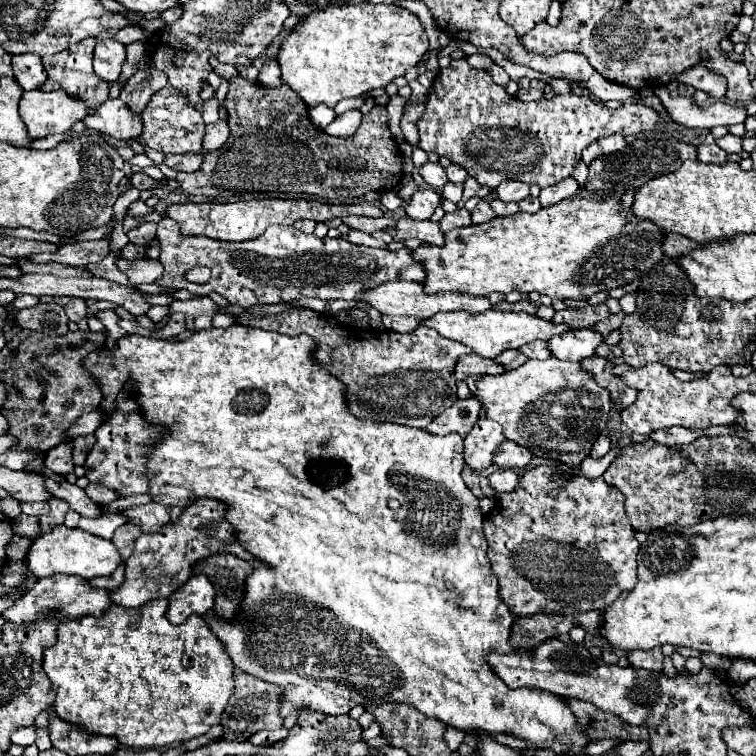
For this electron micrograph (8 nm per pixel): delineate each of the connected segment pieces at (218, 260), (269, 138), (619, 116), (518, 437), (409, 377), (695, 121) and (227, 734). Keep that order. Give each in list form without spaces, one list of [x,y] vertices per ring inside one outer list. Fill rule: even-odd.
[[[165,215],[157,223],[155,237],[159,241],[159,261],[163,265],[163,277],[155,281],[157,285],[187,289],[193,295],[209,295],[215,291],[241,309],[249,309],[253,305],[289,303],[301,297],[351,301],[357,293],[361,293],[361,289],[369,289],[369,285],[401,279],[421,283],[425,279],[423,265],[413,261],[407,247],[397,251],[359,247],[343,239],[319,239],[315,235],[305,235],[289,225],[271,225],[257,239],[229,243],[207,237],[183,237],[179,233],[179,225]],[[199,265],[211,269],[211,279],[203,285],[185,281],[185,271]]]
[[[243,77],[231,79],[229,95],[225,99],[227,123],[231,129],[229,139],[221,149],[205,153],[203,165],[195,173],[177,173],[181,189],[189,195],[207,197],[219,203],[233,203],[243,199],[349,199],[363,197],[369,191],[391,191],[403,179],[403,155],[387,127],[387,109],[375,105],[371,113],[363,115],[361,129],[351,137],[329,137],[317,129],[307,115],[307,105],[293,89],[281,85],[279,89],[265,89]]]
[[[465,57],[439,69],[427,97],[427,109],[417,123],[423,151],[449,157],[489,189],[511,179],[535,183],[541,189],[555,185],[571,175],[581,151],[597,137],[613,133],[629,137],[665,125],[651,107],[633,101],[625,101],[619,109],[607,109],[591,97],[567,93],[523,103],[507,95],[505,87],[497,85],[487,71],[469,67]]]
[[[549,357],[545,361],[529,359],[515,371],[485,375],[475,381],[475,399],[481,403],[487,419],[501,425],[505,439],[533,449],[533,457],[553,459],[565,465],[579,465],[601,435],[609,419],[609,393],[601,389],[577,361]]]
[[[291,307],[281,315],[243,311],[237,323],[285,335],[309,335],[317,345],[315,361],[345,385],[347,407],[357,419],[389,421],[419,429],[425,429],[437,413],[457,401],[453,365],[457,357],[469,353],[465,345],[457,345],[457,341],[449,341],[423,325],[403,335],[387,329],[357,329],[337,323],[333,315],[321,315],[305,307]]]
[[[657,87],[655,97],[661,101],[665,107],[667,115],[671,117],[673,123],[687,127],[687,129],[711,129],[717,125],[735,125],[743,123],[747,119],[743,107],[729,105],[727,101],[715,101],[705,107],[697,107],[691,97],[681,97],[681,95],[671,95],[667,87]]]
[[[235,671],[235,691],[229,697],[229,703],[221,715],[223,741],[247,741],[253,733],[261,729],[281,729],[283,721],[279,717],[281,705],[281,689],[277,685],[269,685],[257,677],[249,677],[243,671]]]

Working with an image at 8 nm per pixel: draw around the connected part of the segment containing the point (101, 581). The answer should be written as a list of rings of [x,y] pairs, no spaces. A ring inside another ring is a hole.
[[[121,565],[121,567],[117,567],[109,577],[93,577],[93,579],[89,579],[87,583],[89,583],[91,587],[95,587],[95,589],[109,589],[109,591],[113,591],[113,589],[117,589],[117,587],[123,583],[123,579],[125,579],[125,569],[123,569],[123,565]]]

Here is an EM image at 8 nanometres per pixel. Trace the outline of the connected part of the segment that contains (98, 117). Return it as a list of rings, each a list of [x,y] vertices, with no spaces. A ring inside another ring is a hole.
[[[107,99],[105,105],[99,105],[95,109],[95,115],[87,115],[83,123],[89,129],[95,129],[119,141],[139,137],[143,129],[139,115],[129,111],[121,99]]]

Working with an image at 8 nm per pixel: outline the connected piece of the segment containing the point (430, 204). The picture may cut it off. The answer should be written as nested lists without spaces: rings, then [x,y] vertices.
[[[417,191],[405,207],[405,213],[411,219],[429,219],[433,211],[441,205],[441,197],[435,191]]]

